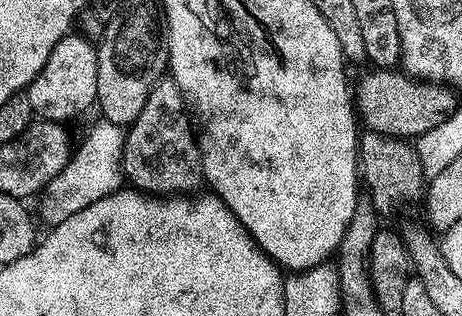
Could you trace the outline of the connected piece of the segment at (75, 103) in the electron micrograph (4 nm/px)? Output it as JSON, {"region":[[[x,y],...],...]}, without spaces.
{"region":[[[71,33],[65,35],[48,53],[48,61],[44,61],[44,69],[26,88],[30,108],[39,120],[65,124],[66,119],[74,119],[85,113],[89,107],[95,106],[96,73],[98,72],[98,49],[82,35]]]}

